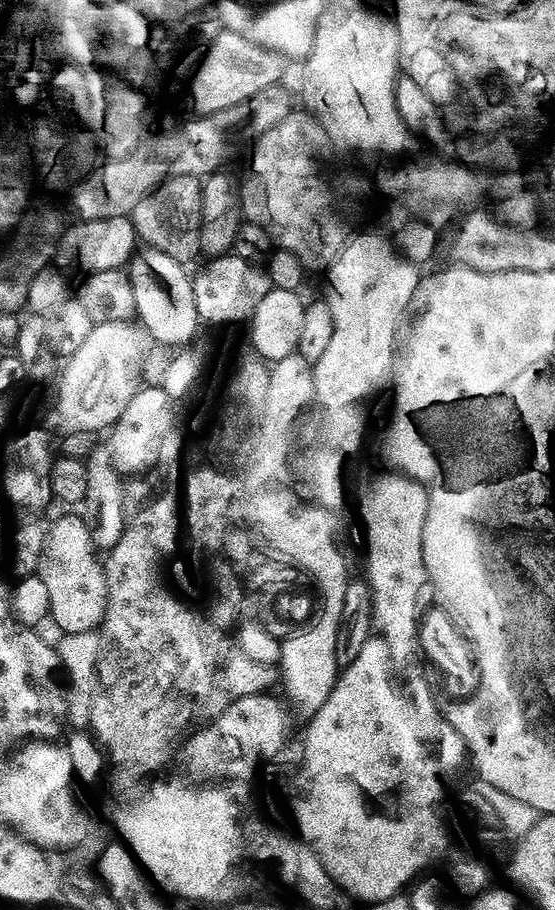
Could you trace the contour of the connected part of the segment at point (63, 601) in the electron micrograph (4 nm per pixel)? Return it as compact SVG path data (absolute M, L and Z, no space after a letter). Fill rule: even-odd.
M72 520L56 536L56 546L51 547L47 561L46 579L50 590L50 620L60 627L61 633L99 629L106 610L106 564L96 553L98 540L80 520Z

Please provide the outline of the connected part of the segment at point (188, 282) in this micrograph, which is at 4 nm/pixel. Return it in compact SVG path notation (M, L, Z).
M141 251L130 261L130 275L134 286L134 304L139 323L148 327L148 332L160 344L193 343L196 331L202 328L198 306L192 289L193 277L189 269L161 252Z

